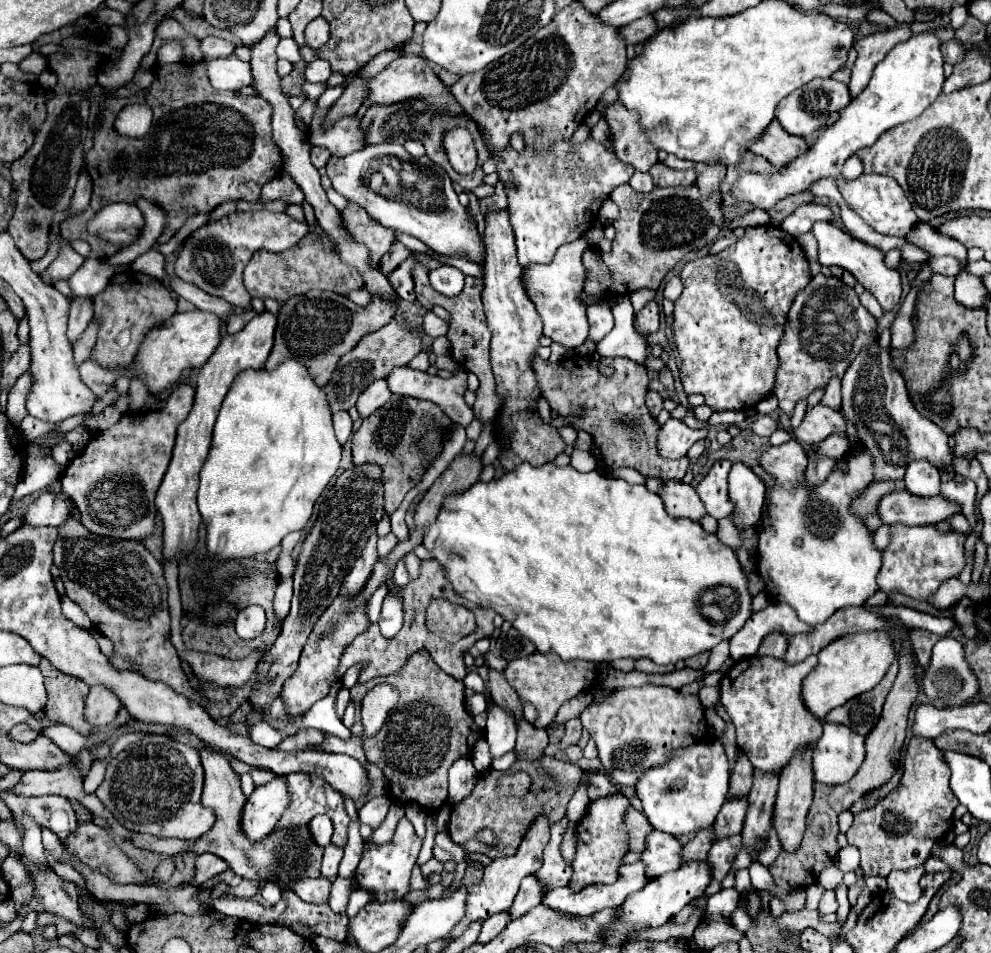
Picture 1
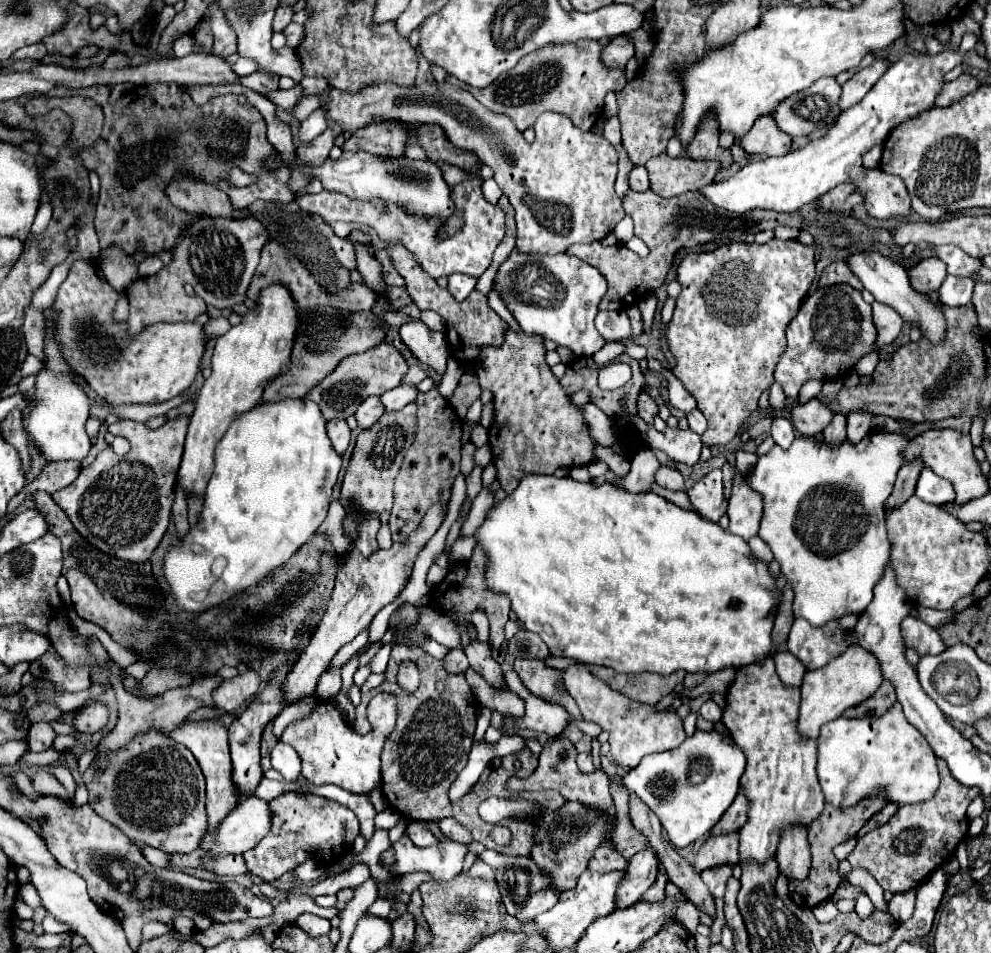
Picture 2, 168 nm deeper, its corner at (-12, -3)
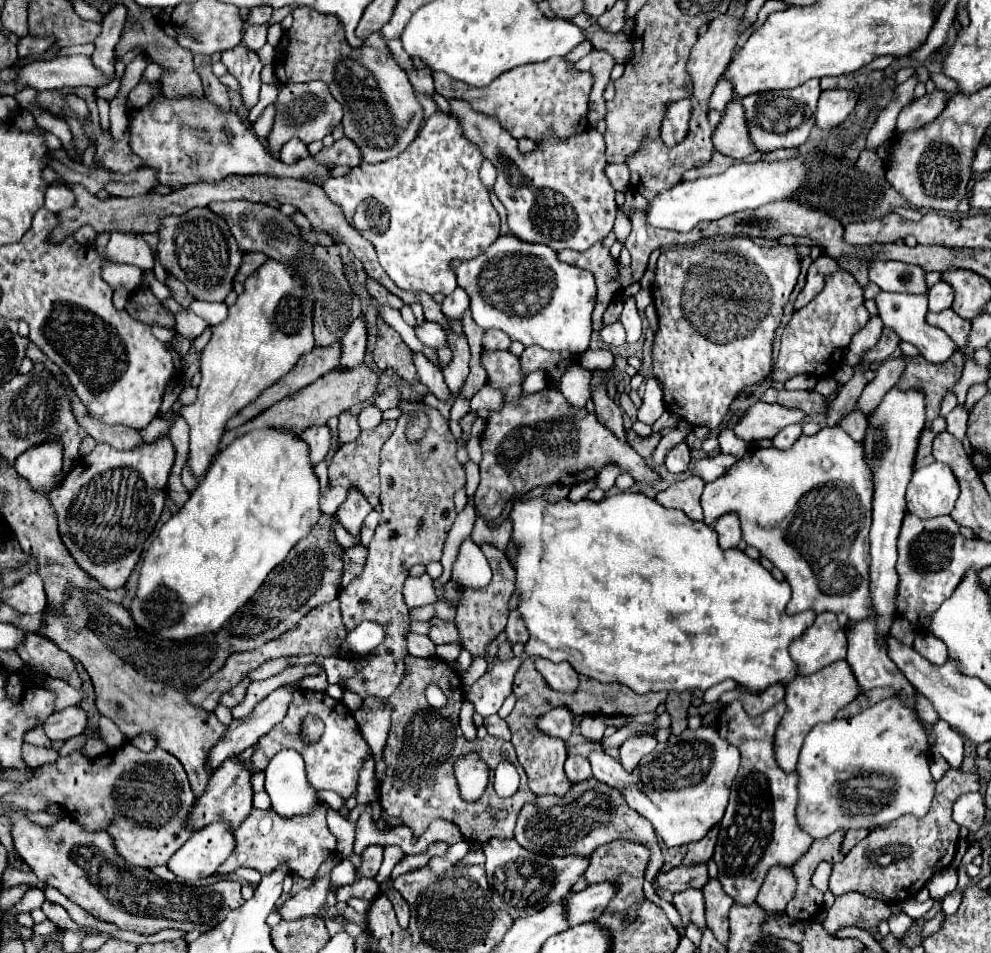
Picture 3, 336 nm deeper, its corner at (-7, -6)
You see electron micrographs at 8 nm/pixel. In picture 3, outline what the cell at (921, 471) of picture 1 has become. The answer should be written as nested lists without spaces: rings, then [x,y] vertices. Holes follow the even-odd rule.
[[[933,462],[915,470],[907,488],[907,510],[919,518],[949,514],[959,496],[959,484],[949,466]]]

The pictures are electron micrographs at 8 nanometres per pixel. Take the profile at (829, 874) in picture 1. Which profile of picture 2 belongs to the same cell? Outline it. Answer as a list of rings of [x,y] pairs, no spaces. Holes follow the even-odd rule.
[[[866,893],[860,895],[860,899],[856,899],[856,907],[854,907],[854,911],[856,911],[856,915],[858,915],[860,919],[868,919],[868,917],[874,913],[874,907],[870,905],[870,899],[868,899]]]

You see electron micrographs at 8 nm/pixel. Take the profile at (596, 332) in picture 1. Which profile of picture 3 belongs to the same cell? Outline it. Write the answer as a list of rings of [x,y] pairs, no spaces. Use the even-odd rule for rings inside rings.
[[[615,322],[615,324],[607,324],[599,330],[599,336],[605,344],[609,346],[623,346],[625,344],[625,328],[621,322]]]

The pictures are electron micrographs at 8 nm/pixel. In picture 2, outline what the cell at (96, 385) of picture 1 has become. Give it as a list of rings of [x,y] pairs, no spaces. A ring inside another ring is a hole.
[[[78,259],[70,265],[66,281],[60,285],[54,311],[56,311],[56,343],[60,345],[60,353],[66,363],[78,371],[86,383],[108,403],[108,405],[128,405],[128,403],[162,403],[180,393],[184,393],[194,381],[200,359],[204,355],[204,333],[200,325],[188,323],[154,323],[144,327],[134,339],[126,333],[126,323],[116,323],[112,317],[114,303],[118,301],[118,293],[106,283],[102,271],[96,263]]]

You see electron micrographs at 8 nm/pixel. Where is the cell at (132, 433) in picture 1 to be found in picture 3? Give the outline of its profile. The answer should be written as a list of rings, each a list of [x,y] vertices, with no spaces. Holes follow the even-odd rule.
[[[159,436],[159,438],[155,438],[153,442],[141,440],[141,444],[135,446],[135,448],[131,448],[131,450],[115,450],[113,446],[107,446],[105,442],[97,442],[95,450],[93,450],[89,456],[81,458],[81,466],[75,466],[75,468],[69,472],[69,476],[65,476],[65,480],[49,494],[49,502],[51,502],[51,506],[53,506],[55,514],[57,514],[57,520],[59,520],[59,534],[61,534],[63,544],[67,546],[67,550],[71,552],[71,556],[75,558],[75,562],[77,562],[79,566],[83,566],[83,570],[85,570],[87,574],[91,574],[93,578],[97,578],[103,586],[107,586],[107,588],[121,588],[121,586],[125,586],[125,582],[127,582],[127,578],[131,576],[135,564],[139,562],[139,556],[141,556],[141,552],[143,552],[145,538],[147,538],[149,532],[155,528],[155,524],[157,524],[157,520],[159,520],[159,516],[161,516],[161,510],[163,510],[163,504],[165,504],[165,494],[167,494],[167,478],[169,478],[169,470],[171,470],[171,466],[173,466],[173,460],[175,460],[175,448],[173,448],[173,442],[171,442],[169,436]]]

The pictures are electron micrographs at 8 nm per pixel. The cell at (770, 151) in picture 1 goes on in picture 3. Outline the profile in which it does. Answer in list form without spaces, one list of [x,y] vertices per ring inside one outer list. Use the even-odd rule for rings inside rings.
[[[731,100],[725,108],[725,114],[713,132],[713,144],[715,150],[735,158],[743,160],[751,154],[755,154],[755,144],[751,142],[751,134],[747,132],[747,120],[745,120],[745,110],[741,102]]]

